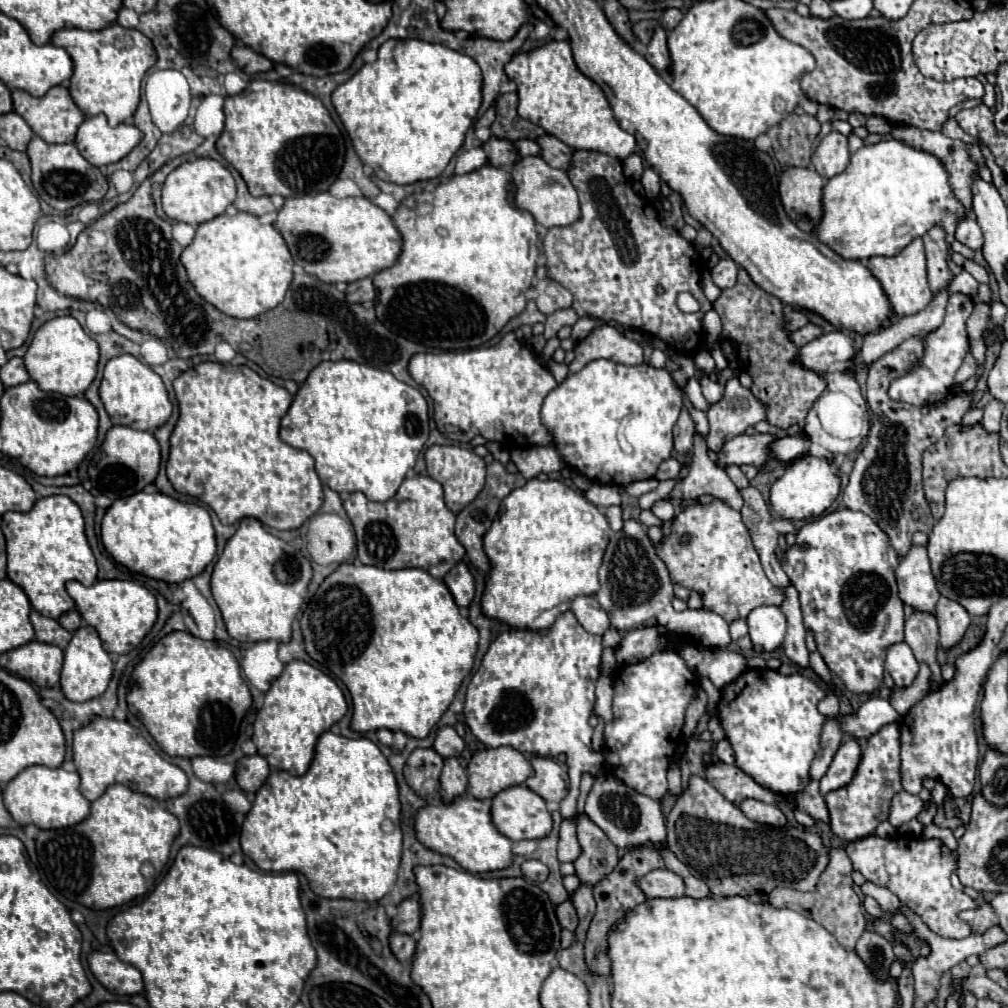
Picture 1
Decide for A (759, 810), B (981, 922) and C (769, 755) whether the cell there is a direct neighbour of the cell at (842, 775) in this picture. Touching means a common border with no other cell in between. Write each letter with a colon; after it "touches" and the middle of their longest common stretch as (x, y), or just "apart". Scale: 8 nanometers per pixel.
A: apart
B: apart
C: touches (818, 788)

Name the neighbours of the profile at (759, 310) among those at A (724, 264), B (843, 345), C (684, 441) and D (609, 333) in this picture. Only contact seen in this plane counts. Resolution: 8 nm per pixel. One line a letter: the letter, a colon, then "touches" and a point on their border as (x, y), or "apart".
A: touches (736, 280)
B: touches (812, 369)
C: apart
D: apart

